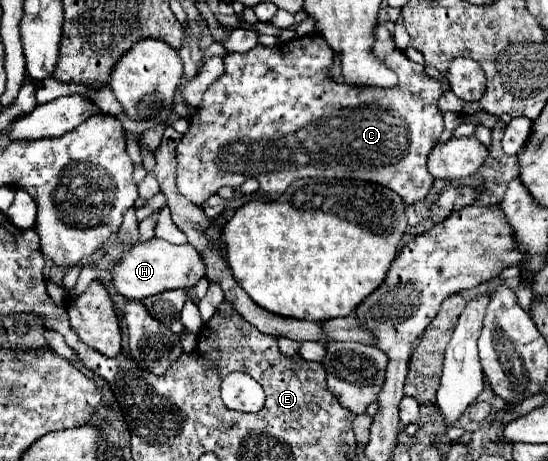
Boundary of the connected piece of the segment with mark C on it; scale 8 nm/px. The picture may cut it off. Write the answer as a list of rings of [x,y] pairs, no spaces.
[[[378,25],[374,31],[374,45],[372,45],[372,53],[376,55],[376,59],[380,59],[386,67],[390,67],[396,75],[398,75],[398,85],[396,87],[360,87],[360,85],[346,85],[346,83],[336,83],[334,79],[330,79],[330,67],[332,67],[332,59],[334,59],[334,51],[328,47],[328,43],[324,41],[322,35],[314,33],[314,35],[306,35],[306,37],[298,37],[294,41],[288,43],[278,43],[274,47],[264,47],[264,45],[256,45],[254,49],[246,51],[246,53],[226,53],[224,55],[224,73],[222,77],[218,77],[204,93],[204,99],[200,103],[198,109],[192,109],[190,113],[190,127],[184,133],[180,145],[176,147],[176,159],[178,159],[178,191],[190,199],[194,205],[202,205],[210,195],[214,195],[220,187],[228,185],[238,189],[248,177],[258,179],[260,189],[258,189],[258,199],[278,199],[296,179],[304,179],[304,177],[348,177],[348,179],[364,179],[364,181],[374,181],[378,185],[384,185],[392,191],[396,191],[404,203],[410,207],[416,201],[424,199],[432,185],[434,185],[434,177],[428,173],[426,169],[426,159],[430,149],[434,147],[434,143],[440,139],[442,131],[444,131],[444,121],[442,121],[442,111],[438,109],[438,99],[440,99],[440,83],[428,75],[424,75],[424,65],[418,65],[414,61],[410,61],[404,51],[400,51],[394,41],[390,31],[384,25]]]

